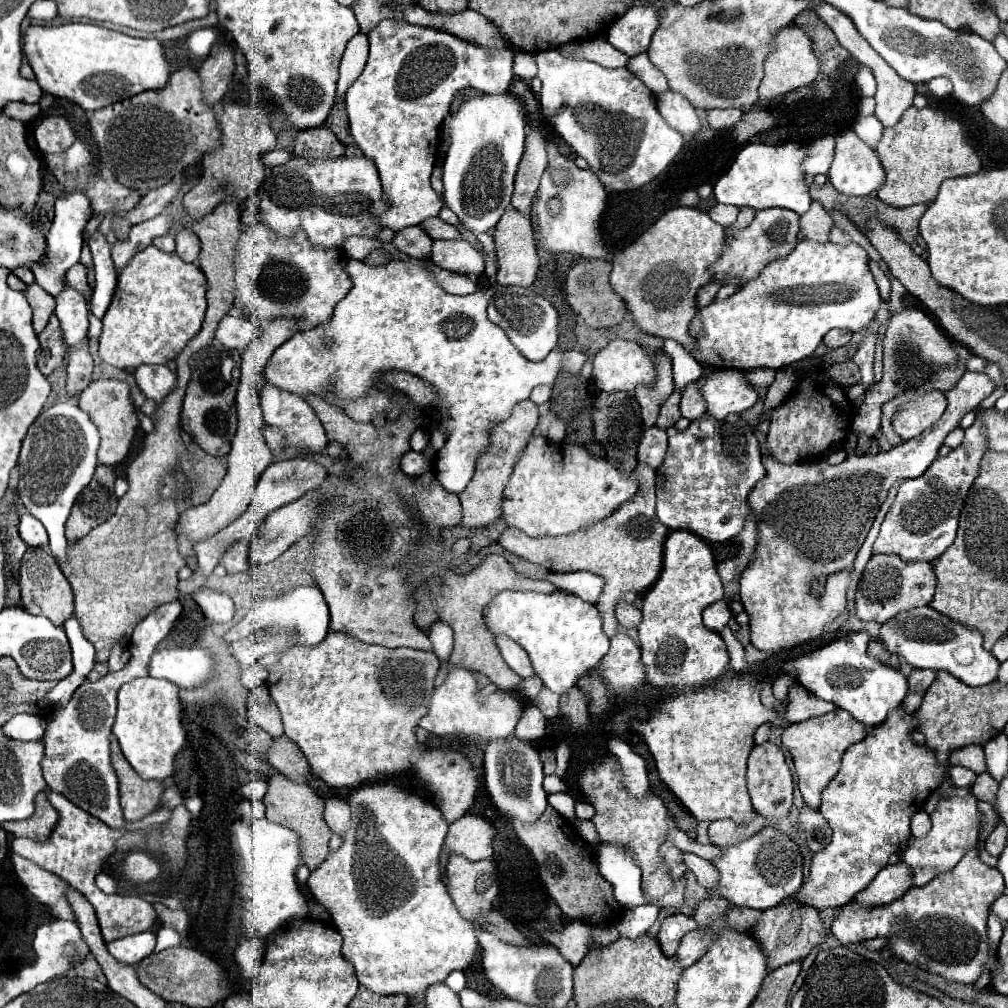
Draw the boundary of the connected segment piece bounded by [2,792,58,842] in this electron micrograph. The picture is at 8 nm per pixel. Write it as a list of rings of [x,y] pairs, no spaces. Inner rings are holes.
[[[40,792],[36,796],[36,810],[30,818],[20,820],[20,822],[6,822],[2,828],[10,832],[12,836],[26,836],[34,842],[46,842],[48,834],[54,830],[58,822],[58,812],[50,804],[46,792]]]

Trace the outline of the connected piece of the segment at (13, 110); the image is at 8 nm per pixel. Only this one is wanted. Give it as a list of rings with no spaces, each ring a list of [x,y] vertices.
[[[10,102],[2,108],[2,114],[10,116],[14,120],[30,122],[32,118],[36,118],[40,114],[40,106],[38,104],[24,104],[24,102]]]

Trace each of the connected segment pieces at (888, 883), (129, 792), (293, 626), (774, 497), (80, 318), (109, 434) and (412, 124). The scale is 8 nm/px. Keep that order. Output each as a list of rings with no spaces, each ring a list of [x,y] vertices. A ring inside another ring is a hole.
[[[902,862],[882,868],[876,878],[864,888],[854,900],[864,906],[878,906],[878,904],[890,904],[910,888],[910,870],[902,866]]]
[[[114,734],[110,736],[110,752],[112,752],[112,766],[120,782],[120,804],[122,804],[124,820],[128,822],[140,820],[142,816],[150,814],[156,808],[164,786],[158,780],[142,780],[132,770],[132,766],[122,756]]]
[[[300,586],[300,588],[294,588],[282,596],[252,602],[252,606],[244,614],[244,618],[234,628],[230,628],[224,638],[228,642],[232,642],[232,640],[240,640],[240,638],[250,636],[256,630],[280,630],[280,632],[286,632],[288,636],[292,636],[296,644],[316,646],[326,636],[328,622],[330,622],[330,614],[328,614],[328,606],[324,602],[320,588]]]
[[[966,370],[964,376],[958,380],[958,384],[952,390],[944,392],[948,398],[948,408],[944,416],[926,434],[906,440],[888,452],[862,456],[852,454],[838,466],[830,466],[826,462],[784,464],[774,462],[774,458],[770,458],[768,454],[762,458],[766,476],[762,478],[762,482],[758,482],[758,486],[754,486],[750,494],[750,512],[754,514],[758,526],[758,544],[756,554],[752,556],[740,578],[740,602],[744,604],[744,610],[750,616],[750,642],[754,648],[762,652],[780,652],[790,650],[802,642],[810,642],[822,634],[824,626],[844,612],[846,590],[850,586],[850,572],[842,570],[852,566],[854,556],[860,550],[868,530],[872,528],[874,516],[880,504],[884,502],[892,482],[922,476],[924,470],[938,456],[938,450],[944,444],[948,432],[952,432],[960,424],[964,414],[978,408],[980,402],[994,392],[994,388],[996,384],[988,376]],[[820,576],[828,576],[826,592],[824,596],[816,598],[810,592],[810,582],[818,580]]]
[[[64,282],[64,288],[60,290],[56,298],[56,310],[54,314],[58,316],[62,324],[62,334],[66,346],[74,346],[88,334],[88,306],[86,298],[78,294],[70,284]]]
[[[96,380],[80,394],[80,408],[90,416],[90,420],[98,426],[100,432],[100,448],[98,448],[98,464],[114,466],[118,464],[130,450],[134,432],[138,428],[136,410],[128,396],[128,384],[120,380]]]
[[[382,20],[372,32],[368,32],[368,42],[368,64],[356,82],[346,90],[346,112],[354,142],[378,168],[382,196],[388,202],[386,214],[378,218],[378,226],[398,232],[406,226],[416,226],[424,218],[438,216],[440,208],[444,206],[430,186],[430,174],[440,144],[440,126],[450,112],[452,96],[468,86],[484,94],[506,94],[514,80],[512,52],[492,52],[490,48],[470,46],[450,32],[414,26],[404,20]]]

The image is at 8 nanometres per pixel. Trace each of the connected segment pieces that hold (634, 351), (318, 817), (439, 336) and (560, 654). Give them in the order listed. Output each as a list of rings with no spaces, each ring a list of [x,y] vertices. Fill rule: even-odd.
[[[616,338],[594,356],[594,384],[602,392],[634,392],[638,386],[654,384],[654,360],[644,346],[632,340]]]
[[[274,774],[268,782],[268,792],[264,796],[266,804],[266,818],[278,822],[282,826],[290,826],[302,842],[302,860],[310,870],[316,870],[328,856],[328,842],[330,842],[330,828],[324,822],[324,802],[322,798],[304,784],[294,784],[282,774]]]
[[[349,259],[347,271],[354,280],[354,286],[336,304],[332,320],[322,328],[294,334],[278,346],[278,350],[270,356],[270,362],[266,362],[264,378],[270,384],[294,394],[318,396],[324,390],[334,390],[342,398],[356,398],[358,394],[374,388],[378,384],[376,374],[384,370],[404,370],[418,378],[432,378],[434,388],[440,392],[438,406],[418,406],[418,402],[410,402],[410,396],[404,394],[406,400],[402,400],[402,414],[414,416],[416,426],[426,432],[442,430],[446,434],[446,442],[434,460],[434,476],[448,492],[458,494],[466,488],[472,480],[476,458],[486,452],[486,446],[490,446],[490,430],[504,422],[512,408],[530,396],[534,386],[554,384],[564,366],[570,372],[578,372],[586,362],[586,356],[580,352],[560,350],[552,350],[542,362],[526,360],[506,338],[506,334],[488,320],[486,294],[482,290],[468,296],[452,296],[436,282],[432,272],[414,260],[392,260],[384,266],[366,266],[360,260]]]
[[[504,590],[492,598],[486,610],[486,626],[492,634],[506,634],[529,653],[529,658],[535,674],[543,681],[545,686],[562,695],[568,692],[570,686],[576,684],[578,676],[590,670],[600,662],[600,658],[608,652],[610,640],[602,632],[602,618],[594,604],[588,604],[580,600],[574,594],[554,590],[550,594],[538,594],[538,592],[516,592],[516,590]]]

